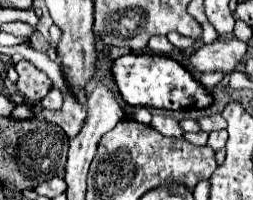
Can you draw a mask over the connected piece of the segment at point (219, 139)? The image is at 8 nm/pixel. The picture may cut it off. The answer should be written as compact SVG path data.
M216 130L216 132L210 132L210 138L208 138L208 146L212 150L220 150L224 148L228 142L228 132L226 130Z

